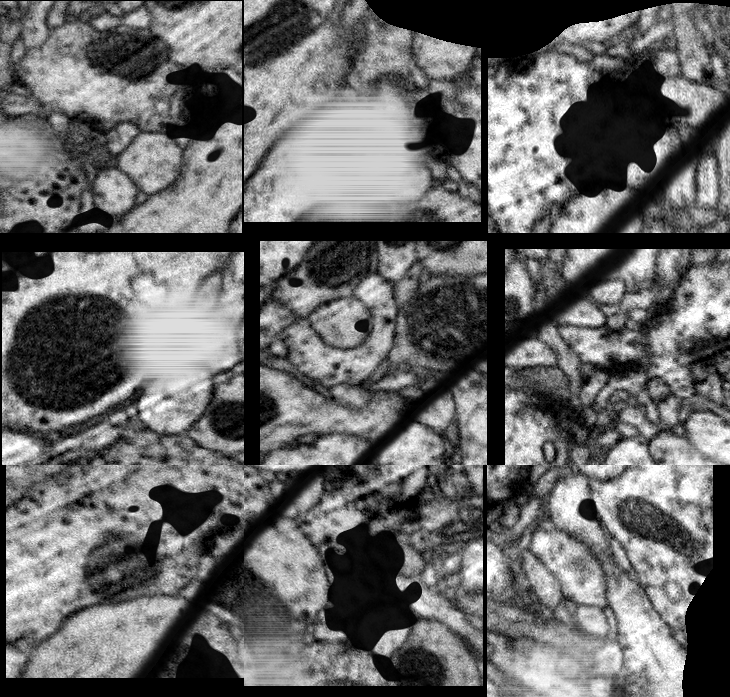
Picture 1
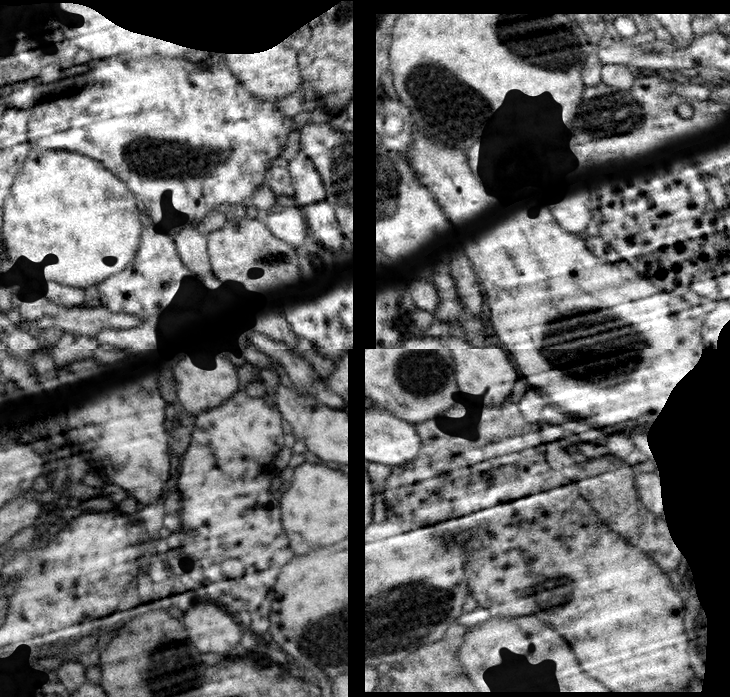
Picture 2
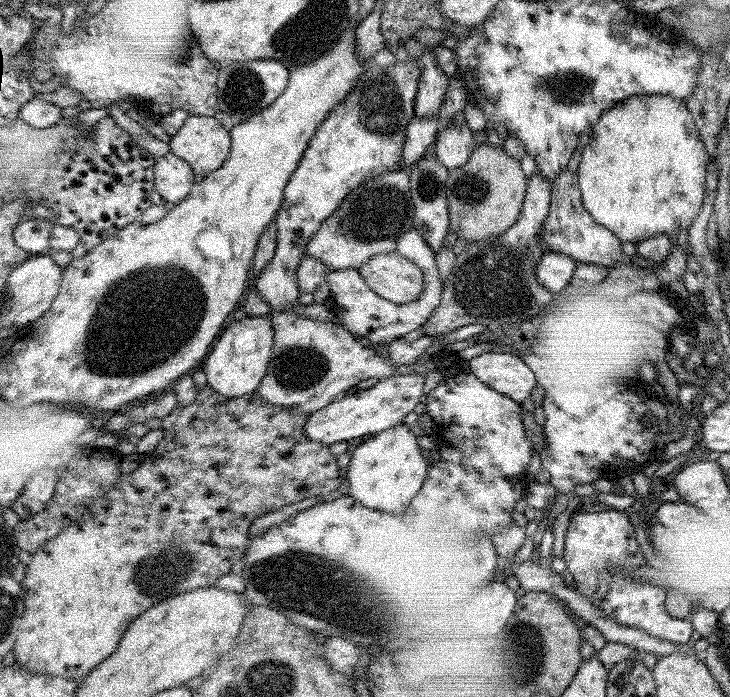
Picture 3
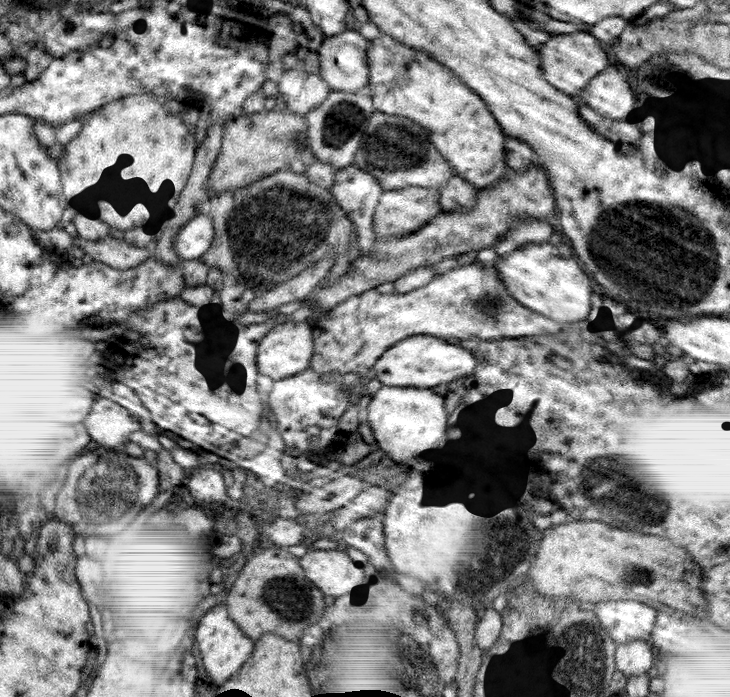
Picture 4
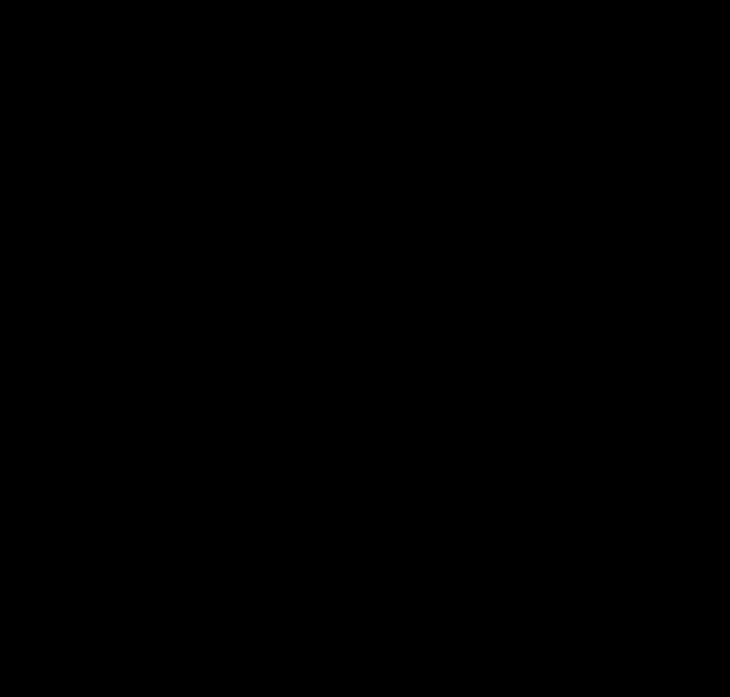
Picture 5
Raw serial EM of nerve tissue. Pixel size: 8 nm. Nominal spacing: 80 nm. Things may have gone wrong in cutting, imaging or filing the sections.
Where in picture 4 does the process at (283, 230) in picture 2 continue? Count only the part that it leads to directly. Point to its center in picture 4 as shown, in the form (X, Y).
(305, 93)

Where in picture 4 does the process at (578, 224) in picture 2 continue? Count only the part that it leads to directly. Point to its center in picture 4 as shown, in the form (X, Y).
(608, 93)

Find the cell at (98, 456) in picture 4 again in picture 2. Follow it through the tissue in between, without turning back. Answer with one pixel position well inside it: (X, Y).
(1, 528)

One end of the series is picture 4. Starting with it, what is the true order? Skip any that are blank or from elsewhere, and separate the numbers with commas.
4, 1, 3, 2

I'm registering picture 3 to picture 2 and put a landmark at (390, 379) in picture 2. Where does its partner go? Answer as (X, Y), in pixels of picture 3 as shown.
(329, 371)

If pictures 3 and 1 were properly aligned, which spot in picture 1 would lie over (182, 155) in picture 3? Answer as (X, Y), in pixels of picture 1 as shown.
(124, 173)

